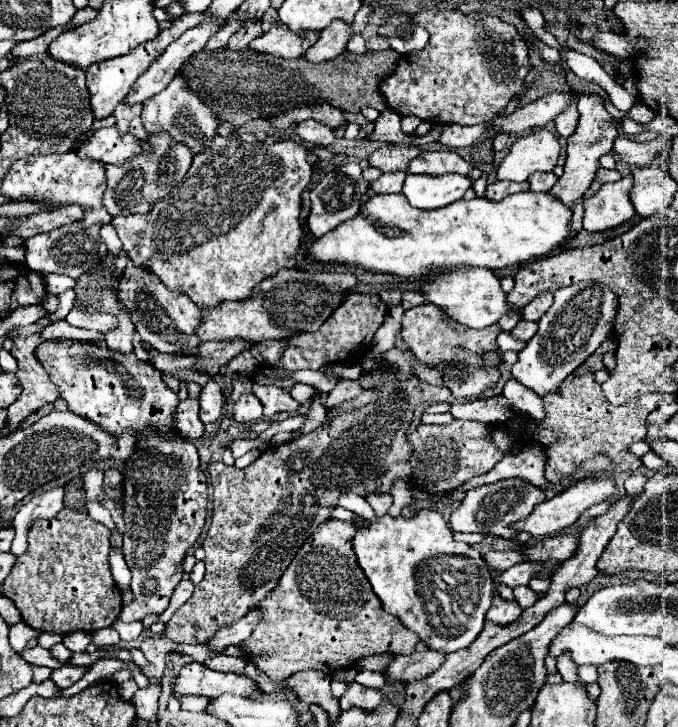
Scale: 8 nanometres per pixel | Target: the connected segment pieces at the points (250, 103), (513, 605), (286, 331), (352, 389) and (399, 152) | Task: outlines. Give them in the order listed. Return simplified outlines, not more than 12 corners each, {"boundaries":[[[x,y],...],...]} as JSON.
{"boundaries":[[[194,53],[180,73],[234,129],[304,105],[386,109],[400,53]],[[494,595],[486,619],[498,625],[516,621],[522,609],[516,601]],[[280,269],[200,309],[200,341],[316,331],[358,281]],[[340,381],[328,395],[324,407],[334,405],[362,393],[360,381]],[[414,143],[386,145],[370,155],[382,173],[404,171],[424,149]]]}

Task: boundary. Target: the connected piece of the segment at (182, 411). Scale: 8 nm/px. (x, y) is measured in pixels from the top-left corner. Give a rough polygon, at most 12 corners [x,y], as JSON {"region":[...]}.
{"region":[[200,399],[176,407],[176,431],[182,437],[204,435]]}

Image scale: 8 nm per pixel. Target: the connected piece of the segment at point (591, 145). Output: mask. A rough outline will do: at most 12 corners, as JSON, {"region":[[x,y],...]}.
{"region":[[580,93],[564,175],[550,189],[574,207],[618,137],[604,93]]}

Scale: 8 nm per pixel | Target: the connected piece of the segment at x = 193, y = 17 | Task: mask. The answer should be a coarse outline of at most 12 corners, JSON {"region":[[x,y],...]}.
{"region":[[184,13],[132,53],[86,69],[94,119],[110,117],[134,81],[204,13]]}

